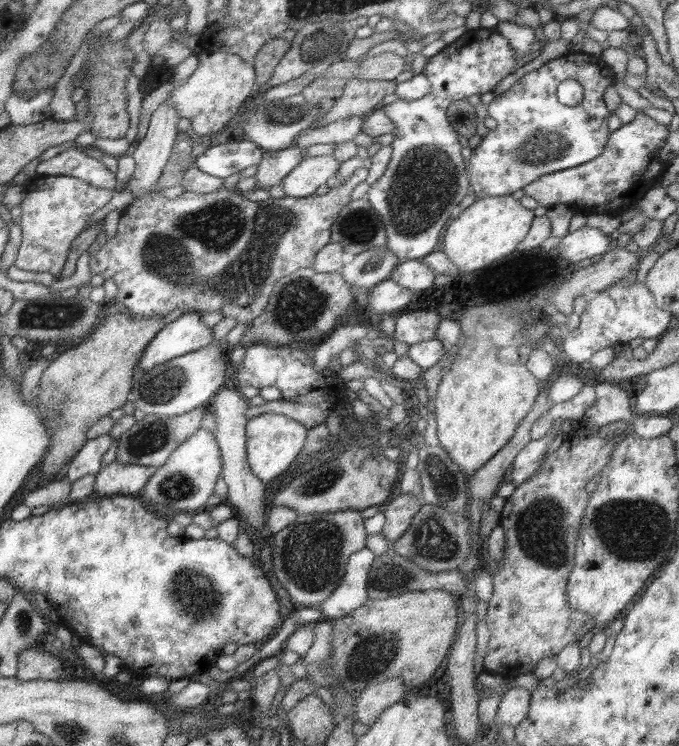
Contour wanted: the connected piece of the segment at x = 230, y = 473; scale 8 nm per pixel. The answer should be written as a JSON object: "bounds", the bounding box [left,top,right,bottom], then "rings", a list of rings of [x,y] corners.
{"bounds":[209,383,265,531],"rings":[[[230,383],[221,387],[209,400],[209,411],[215,416],[215,440],[219,447],[221,457],[221,478],[227,485],[227,492],[224,501],[229,502],[241,520],[242,525],[247,531],[249,528],[261,530],[265,522],[265,496],[263,488],[265,484],[261,482],[251,471],[246,461],[245,446],[245,425],[248,421],[248,399],[244,397]]]}

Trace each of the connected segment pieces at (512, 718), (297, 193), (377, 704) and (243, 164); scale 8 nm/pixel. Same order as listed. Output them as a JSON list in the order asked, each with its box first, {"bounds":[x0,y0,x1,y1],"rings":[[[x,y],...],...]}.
[{"bounds":[496,685,530,726],"rings":[[[509,685],[500,698],[496,720],[507,726],[517,726],[528,712],[529,701],[530,692],[528,690]]]},{"bounds":[281,154,339,198],"rings":[[[332,154],[301,159],[281,182],[285,195],[301,198],[313,194],[327,179],[335,176],[339,165]]]},{"bounds":[355,678,404,727],"rings":[[[382,678],[377,684],[365,686],[355,700],[355,721],[370,727],[387,706],[403,696],[404,690],[401,678]]]},{"bounds":[193,138,264,179],"rings":[[[245,138],[230,139],[226,143],[214,142],[207,144],[207,149],[195,158],[193,166],[206,174],[224,179],[259,165],[264,152],[264,149]]]}]

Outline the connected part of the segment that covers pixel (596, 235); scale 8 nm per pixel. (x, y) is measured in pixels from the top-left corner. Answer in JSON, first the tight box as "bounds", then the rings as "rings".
{"bounds":[555,226,611,263],"rings":[[[582,226],[562,236],[555,254],[567,262],[576,263],[597,254],[603,255],[611,245],[609,236],[599,228]]]}

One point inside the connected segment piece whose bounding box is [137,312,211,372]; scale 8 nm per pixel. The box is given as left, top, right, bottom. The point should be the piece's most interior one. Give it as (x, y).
(179, 334)

